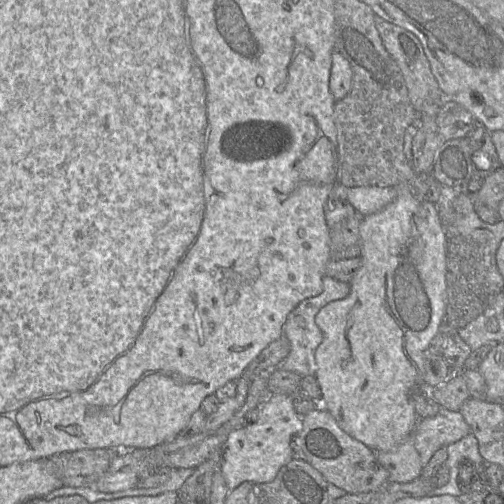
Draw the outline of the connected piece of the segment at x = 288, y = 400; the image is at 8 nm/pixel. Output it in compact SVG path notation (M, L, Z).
M282 394L269 395L261 407L257 421L231 431L220 447L219 467L230 491L243 482L273 481L280 468L293 459L290 442L302 428L302 417L295 411L292 397Z

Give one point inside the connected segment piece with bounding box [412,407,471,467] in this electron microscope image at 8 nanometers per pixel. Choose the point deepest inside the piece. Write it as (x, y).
(446, 427)

